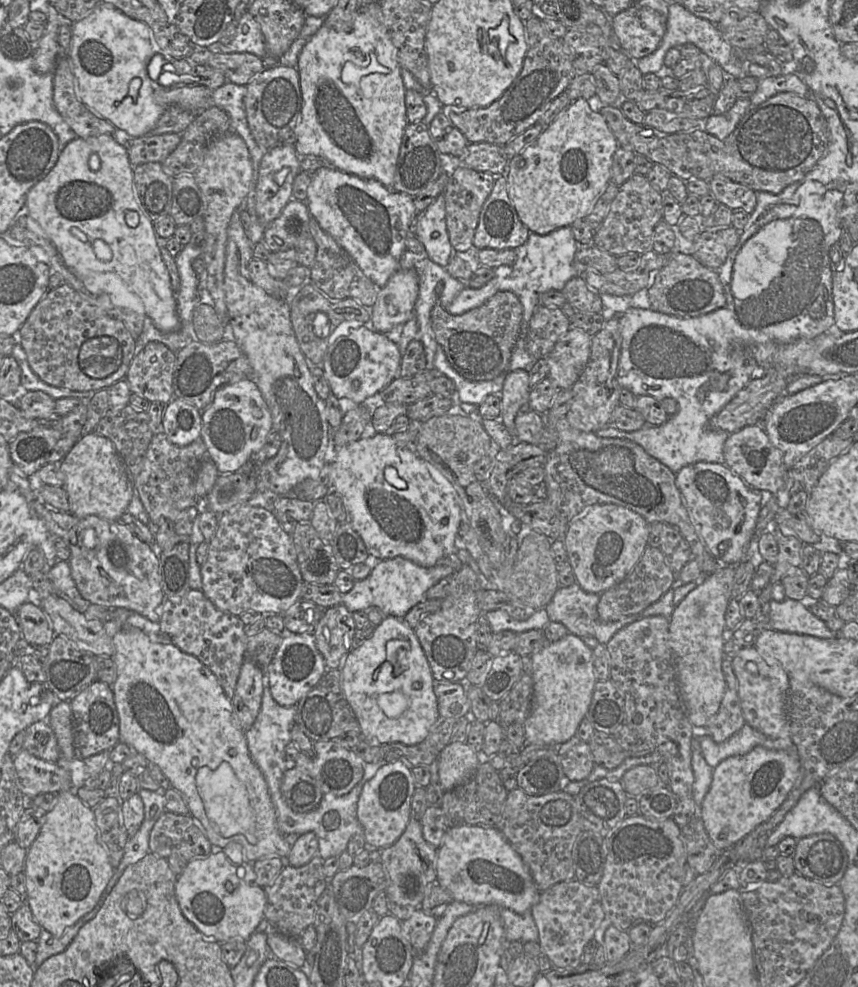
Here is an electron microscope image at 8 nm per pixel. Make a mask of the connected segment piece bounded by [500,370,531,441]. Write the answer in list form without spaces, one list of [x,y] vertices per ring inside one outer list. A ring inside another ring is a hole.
[[[526,370],[507,374],[501,391],[501,417],[509,433],[516,438],[515,419],[524,405],[528,405],[531,387]]]

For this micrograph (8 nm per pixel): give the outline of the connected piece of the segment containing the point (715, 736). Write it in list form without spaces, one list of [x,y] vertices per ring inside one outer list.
[[[724,656],[722,671],[725,679],[725,693],[718,712],[705,726],[706,734],[715,743],[726,741],[745,725],[738,694],[738,680],[733,670],[733,660]]]

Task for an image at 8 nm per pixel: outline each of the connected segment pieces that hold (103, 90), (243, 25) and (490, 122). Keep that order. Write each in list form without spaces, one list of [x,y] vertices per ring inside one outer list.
[[[105,2],[100,3],[90,15],[81,19],[78,22],[75,22],[72,26],[72,38],[71,38],[71,45],[69,50],[69,58],[70,58],[72,70],[75,77],[75,91],[78,99],[86,107],[88,107],[93,113],[109,121],[117,129],[123,130],[133,138],[142,137],[146,135],[148,132],[150,132],[156,126],[158,120],[165,112],[165,110],[169,107],[166,105],[166,103],[163,103],[163,98],[161,97],[161,93],[160,93],[162,92],[162,87],[171,89],[179,83],[179,82],[174,83],[171,86],[162,86],[157,81],[153,81],[150,78],[148,73],[148,66],[153,56],[155,55],[155,51],[150,42],[151,32],[152,32],[151,28],[145,22],[132,19],[127,15],[125,15],[120,10],[118,10],[117,8],[115,8],[112,4],[108,4]]]
[[[249,11],[242,15],[236,33],[229,44],[222,45],[218,42],[207,49],[226,53],[248,52],[260,58],[266,56],[264,37],[260,25]]]
[[[532,15],[524,23],[527,51],[523,67],[501,97],[487,107],[444,106],[442,108],[442,112],[470,144],[488,143],[504,147],[513,138],[538,123],[550,103],[565,92],[573,78],[577,76],[563,40],[548,35],[542,20],[536,15]]]

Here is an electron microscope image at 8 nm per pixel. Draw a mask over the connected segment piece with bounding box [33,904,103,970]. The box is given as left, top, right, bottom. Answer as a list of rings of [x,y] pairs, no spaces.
[[[96,904],[89,913],[81,917],[74,925],[66,928],[62,936],[59,938],[54,937],[50,932],[42,928],[39,939],[37,940],[38,949],[36,960],[33,964],[34,970],[36,970],[49,957],[65,951],[77,935],[80,928],[95,917],[102,905],[103,904]]]

